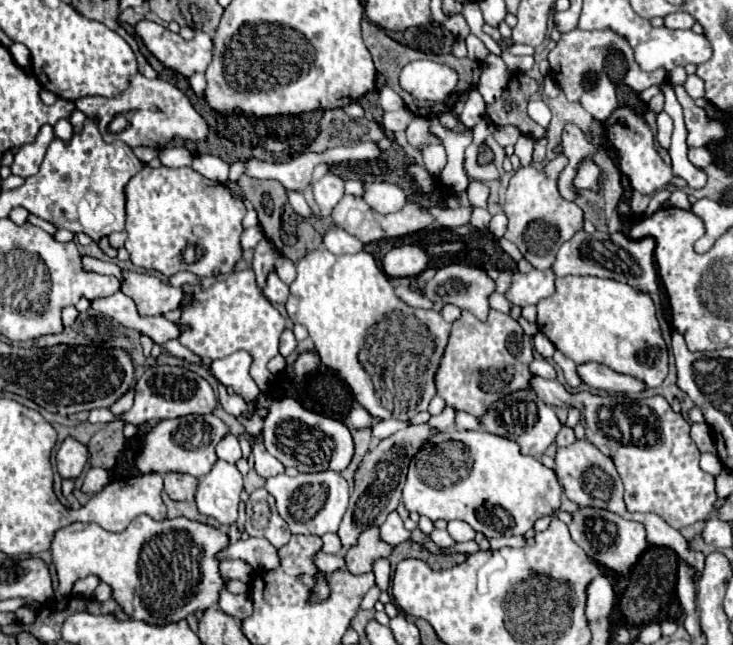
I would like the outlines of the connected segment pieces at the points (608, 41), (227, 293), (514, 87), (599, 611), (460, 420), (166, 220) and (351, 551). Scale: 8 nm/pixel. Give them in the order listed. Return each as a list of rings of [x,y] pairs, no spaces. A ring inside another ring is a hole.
[[[573,29],[561,35],[561,41],[549,51],[549,63],[551,63],[551,75],[557,79],[557,83],[561,85],[561,91],[565,93],[565,97],[569,101],[581,101],[587,103],[587,111],[599,121],[605,123],[605,119],[609,119],[609,115],[615,111],[617,107],[617,99],[615,99],[615,81],[605,73],[603,63],[605,63],[605,55],[609,49],[617,49],[623,53],[629,69],[623,77],[623,83],[627,87],[631,87],[633,91],[643,91],[651,85],[659,85],[667,79],[665,71],[641,71],[639,65],[633,59],[633,49],[627,43],[625,37],[619,37],[613,31],[581,31],[581,29]],[[589,79],[593,79],[593,83],[589,83]]]
[[[233,271],[225,281],[217,281],[209,289],[193,293],[197,305],[185,307],[179,323],[189,329],[179,337],[181,345],[197,353],[199,357],[221,357],[239,349],[245,349],[253,357],[251,379],[257,383],[261,391],[269,389],[273,375],[267,369],[267,361],[279,353],[279,337],[285,329],[285,319],[281,313],[265,299],[263,291],[255,283],[255,273]]]
[[[515,73],[501,99],[487,105],[485,115],[495,125],[515,125],[521,129],[521,133],[539,139],[545,133],[545,129],[527,115],[527,101],[535,93],[535,89],[539,89],[537,81],[533,81],[525,73]]]
[[[597,575],[587,587],[587,605],[585,615],[589,621],[609,617],[615,609],[615,593],[609,575]]]
[[[457,413],[457,419],[455,419],[455,427],[457,429],[471,429],[471,431],[477,431],[481,429],[481,421],[469,413]]]
[[[149,163],[127,183],[125,187],[125,209],[127,209],[127,225],[125,231],[129,233],[125,241],[125,249],[133,265],[143,269],[155,269],[167,277],[179,271],[191,271],[199,277],[219,277],[227,275],[235,269],[235,265],[243,257],[241,247],[241,233],[243,233],[243,217],[245,205],[241,199],[233,197],[223,183],[205,179],[203,175],[195,173],[191,167],[151,167]]]
[[[369,527],[359,535],[359,541],[355,547],[347,549],[345,563],[353,575],[361,575],[371,571],[377,559],[389,557],[391,551],[393,547],[389,547],[389,543],[379,539],[379,527]]]

